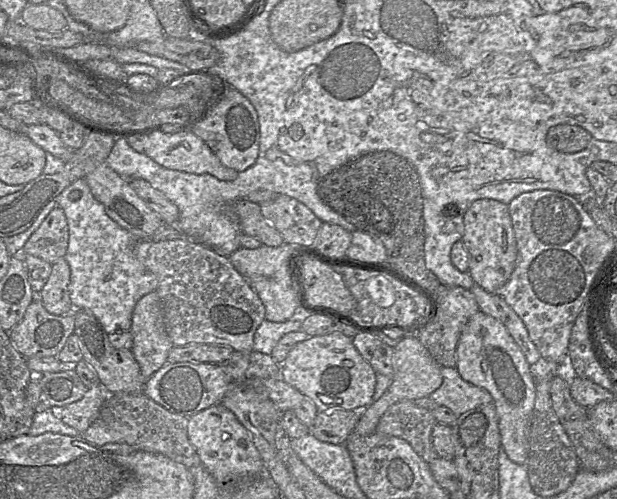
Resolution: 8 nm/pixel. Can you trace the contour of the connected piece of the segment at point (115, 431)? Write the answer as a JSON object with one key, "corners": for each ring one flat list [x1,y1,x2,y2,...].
{"corners":[[144,392,138,394,116,393,109,394,98,418,82,433,82,436,86,441,95,445,125,443,146,452,162,454,189,470,202,463,189,441,188,421,189,418,166,410]]}

